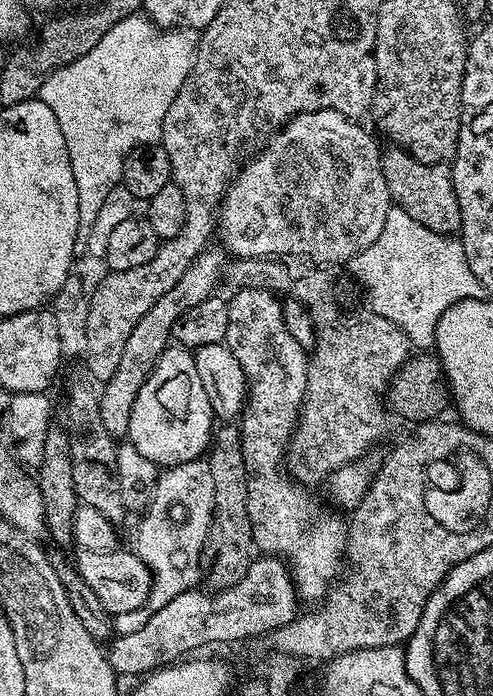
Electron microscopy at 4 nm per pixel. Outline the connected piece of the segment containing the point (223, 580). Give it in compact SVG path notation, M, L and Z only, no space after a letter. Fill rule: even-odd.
M224 422L212 433L212 443L206 453L210 466L210 479L214 482L214 506L210 530L206 534L204 549L200 555L200 570L203 583L217 590L234 586L245 577L254 559L252 523L246 510L248 479L246 462L242 458L240 430L235 423Z

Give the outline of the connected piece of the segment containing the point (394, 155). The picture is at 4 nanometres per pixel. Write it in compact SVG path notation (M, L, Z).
M389 147L381 155L382 174L390 190L395 207L406 210L414 222L422 222L428 230L443 236L451 236L460 231L460 207L458 194L454 194L452 170L448 164L423 164L401 148Z

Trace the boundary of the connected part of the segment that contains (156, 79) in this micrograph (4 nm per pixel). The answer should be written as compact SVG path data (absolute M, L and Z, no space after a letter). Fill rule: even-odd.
M127 16L117 22L82 58L73 64L62 66L44 79L39 99L54 110L58 126L62 126L62 138L66 138L66 150L70 154L70 170L74 170L74 186L78 186L78 234L76 256L88 256L87 238L91 226L97 221L98 210L110 190L121 183L124 174L124 157L143 144L159 144L164 139L162 126L166 111L174 102L178 90L192 72L198 36L191 28L157 28L147 16Z

